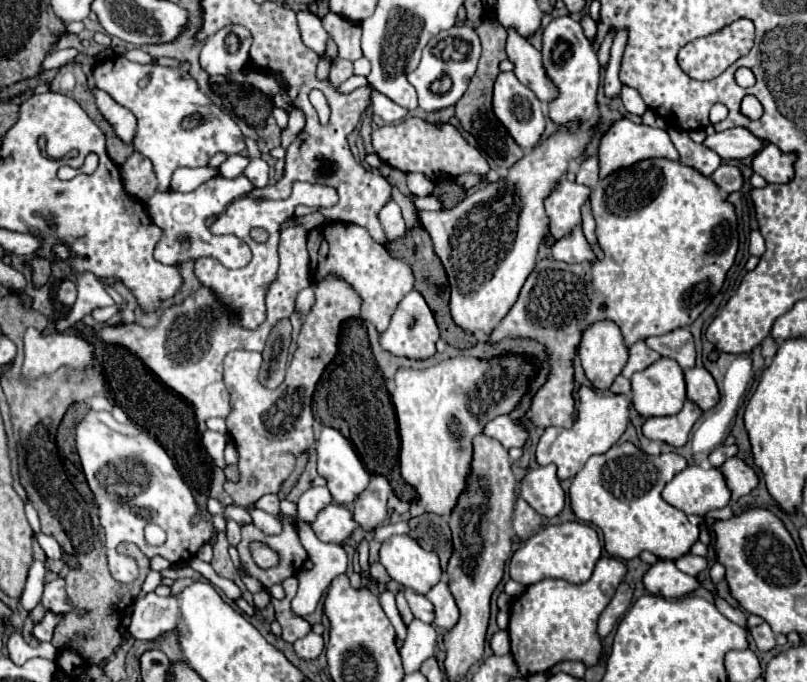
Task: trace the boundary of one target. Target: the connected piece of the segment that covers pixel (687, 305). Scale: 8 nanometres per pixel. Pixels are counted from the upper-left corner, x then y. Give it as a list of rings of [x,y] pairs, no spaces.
[[[665,157],[639,161],[599,179],[591,193],[591,211],[597,221],[595,231],[601,241],[601,249],[605,251],[605,259],[581,265],[565,265],[549,259],[539,261],[535,271],[527,277],[519,299],[491,333],[493,343],[505,337],[529,337],[547,345],[551,355],[551,375],[537,391],[529,413],[529,421],[539,427],[569,427],[569,423],[573,423],[575,401],[571,359],[577,351],[577,343],[581,341],[581,331],[589,323],[595,323],[597,319],[613,319],[621,327],[629,347],[651,335],[665,335],[673,329],[689,327],[721,291],[725,275],[735,263],[739,249],[735,207],[725,199],[721,189],[711,181],[711,177]]]

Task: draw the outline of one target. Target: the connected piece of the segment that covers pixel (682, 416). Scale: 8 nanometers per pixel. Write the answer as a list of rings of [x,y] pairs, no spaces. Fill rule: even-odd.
[[[685,401],[685,407],[677,415],[667,417],[649,417],[643,423],[643,435],[649,439],[665,441],[673,447],[683,447],[689,439],[693,423],[701,417],[701,409],[693,401]]]

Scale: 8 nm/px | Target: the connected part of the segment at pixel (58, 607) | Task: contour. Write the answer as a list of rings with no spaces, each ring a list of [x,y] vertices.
[[[55,579],[51,583],[45,585],[45,593],[43,593],[43,607],[53,611],[53,613],[59,613],[59,615],[65,615],[65,613],[75,613],[77,617],[85,617],[87,611],[85,609],[79,609],[79,607],[73,607],[69,597],[67,597],[67,591],[65,591],[65,579]]]

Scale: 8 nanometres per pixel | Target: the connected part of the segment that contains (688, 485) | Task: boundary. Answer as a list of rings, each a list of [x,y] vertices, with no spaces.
[[[689,465],[665,485],[663,499],[685,515],[707,515],[713,509],[729,505],[731,491],[717,467],[703,469]]]

